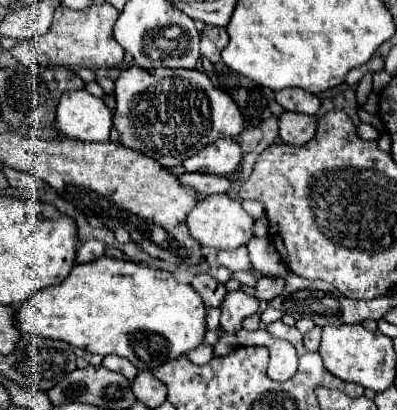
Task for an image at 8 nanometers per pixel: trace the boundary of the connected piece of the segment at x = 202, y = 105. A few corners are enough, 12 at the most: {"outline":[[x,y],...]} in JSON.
{"outline":[[200,70],[116,78],[120,142],[180,166],[244,130]]}

